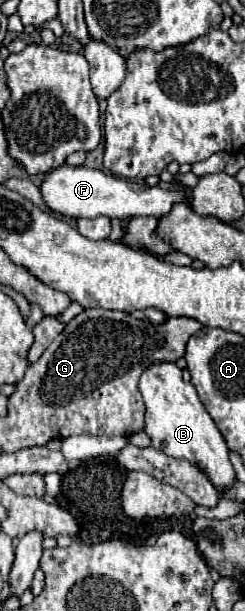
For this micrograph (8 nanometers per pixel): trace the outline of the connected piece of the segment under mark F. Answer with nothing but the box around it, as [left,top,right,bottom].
[41,163,185,219]

